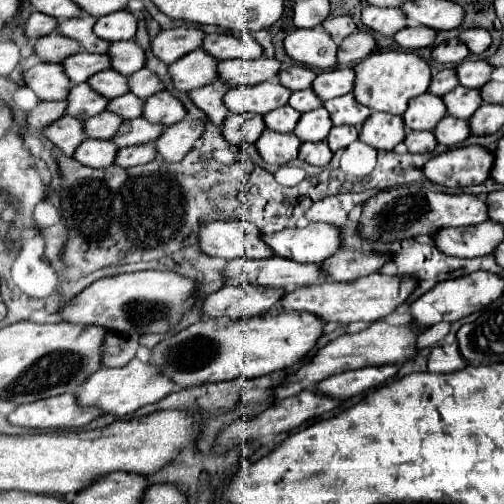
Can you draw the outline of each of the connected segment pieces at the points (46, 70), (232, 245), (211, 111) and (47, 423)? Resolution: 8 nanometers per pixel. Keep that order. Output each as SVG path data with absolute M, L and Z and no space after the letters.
M37 63L23 73L23 81L41 101L61 101L71 89L71 83L59 63Z
M213 221L203 225L197 233L197 241L203 253L225 261L237 257L265 259L273 255L263 243L261 231L247 221Z
M213 81L205 87L189 91L189 97L201 111L205 111L207 119L213 125L221 125L225 121L225 117L229 115L229 109L225 109L225 105L223 105L223 95L227 91L229 91L229 87L225 87L223 81Z
M57 395L53 399L39 399L37 403L19 405L9 413L9 423L29 429L73 429L101 417L97 409L81 409L75 395Z

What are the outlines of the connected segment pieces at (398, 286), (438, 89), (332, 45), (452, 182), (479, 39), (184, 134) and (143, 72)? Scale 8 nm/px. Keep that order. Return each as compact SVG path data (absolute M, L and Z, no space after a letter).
M367 275L355 281L347 283L319 283L319 285L309 285L309 287L297 287L297 291L289 291L283 295L279 301L279 307L283 311L307 311L319 317L321 321L329 323L339 323L347 325L353 321L379 321L387 317L391 311L395 311L415 289L415 279L401 279L397 275Z
M441 69L439 73L433 75L431 85L429 85L429 93L433 93L433 95L445 95L445 93L449 93L453 87L457 87L455 69Z
M321 25L315 29L291 31L283 39L283 47L291 59L311 69L331 69L337 65L337 43Z
M469 145L459 149L449 149L441 155L429 159L423 167L423 175L443 187L467 187L479 185L489 179L489 169L493 165L493 153L481 145Z
M469 27L465 31L459 33L459 39L469 47L471 53L479 55L483 53L489 45L491 45L491 35L485 31L485 29L479 29L479 27Z
M183 119L171 127L165 127L161 137L155 141L155 149L165 161L177 163L193 149L193 145L201 133L203 133L201 121Z
M145 67L139 69L137 73L129 75L127 83L129 83L129 91L133 95L137 95L139 99L147 99L147 97L151 97L151 95L155 95L157 91L163 89L163 83L159 81L159 77Z

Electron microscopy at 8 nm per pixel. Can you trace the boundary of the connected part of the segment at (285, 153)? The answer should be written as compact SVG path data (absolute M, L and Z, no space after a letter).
M265 129L255 141L255 149L269 165L285 165L297 159L301 141L293 133L275 133Z

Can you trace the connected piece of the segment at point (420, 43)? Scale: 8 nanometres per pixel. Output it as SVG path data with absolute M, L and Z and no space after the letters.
M409 25L405 29L401 29L399 33L395 33L395 43L403 49L423 49L423 47L431 47L435 41L437 31L433 31L431 27L423 27L423 25Z

